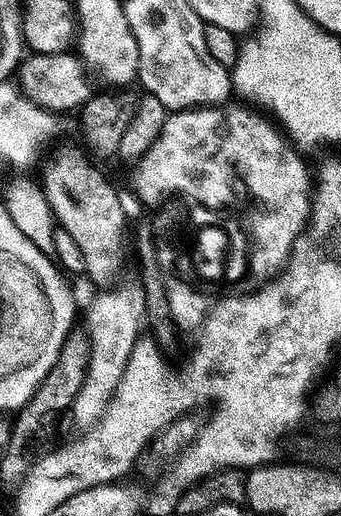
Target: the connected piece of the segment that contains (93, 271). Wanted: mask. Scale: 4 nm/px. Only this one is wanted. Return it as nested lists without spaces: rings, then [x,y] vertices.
[[[63,151],[58,155],[57,163],[51,164],[45,171],[43,190],[56,219],[56,226],[71,233],[75,245],[79,245],[79,250],[83,253],[87,279],[90,279],[97,289],[112,289],[118,286],[122,278],[121,270],[125,267],[125,224],[127,224],[119,191],[116,191],[105,180],[104,175],[96,171],[77,151]]]

